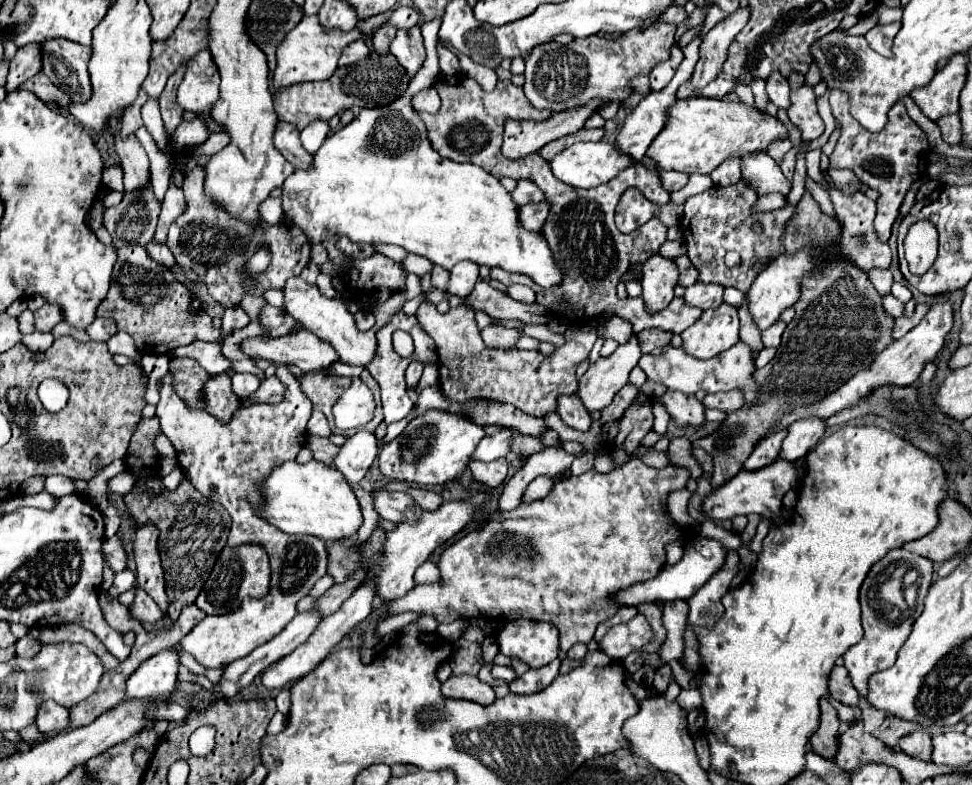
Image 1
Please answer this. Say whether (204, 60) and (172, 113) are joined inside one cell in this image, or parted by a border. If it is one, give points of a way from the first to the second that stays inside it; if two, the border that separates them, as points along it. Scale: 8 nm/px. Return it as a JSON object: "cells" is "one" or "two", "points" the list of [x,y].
{"cells":"two","points":[[184,110],[177,103],[176,94],[186,72],[185,66]]}

